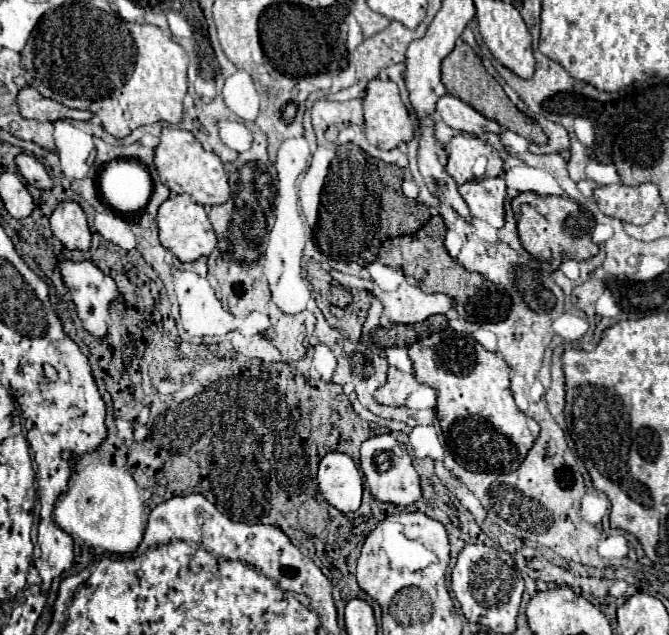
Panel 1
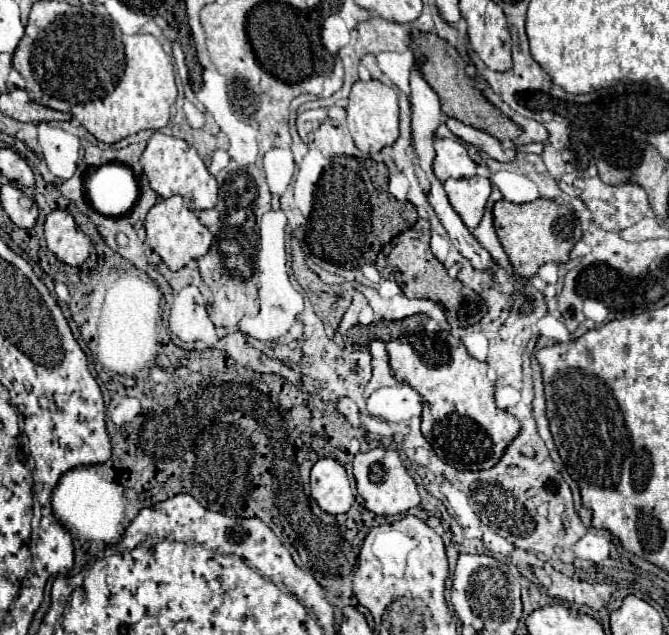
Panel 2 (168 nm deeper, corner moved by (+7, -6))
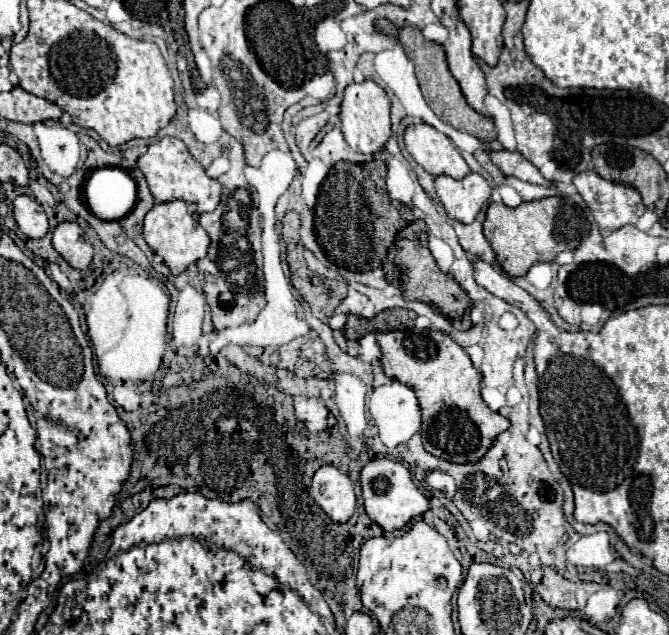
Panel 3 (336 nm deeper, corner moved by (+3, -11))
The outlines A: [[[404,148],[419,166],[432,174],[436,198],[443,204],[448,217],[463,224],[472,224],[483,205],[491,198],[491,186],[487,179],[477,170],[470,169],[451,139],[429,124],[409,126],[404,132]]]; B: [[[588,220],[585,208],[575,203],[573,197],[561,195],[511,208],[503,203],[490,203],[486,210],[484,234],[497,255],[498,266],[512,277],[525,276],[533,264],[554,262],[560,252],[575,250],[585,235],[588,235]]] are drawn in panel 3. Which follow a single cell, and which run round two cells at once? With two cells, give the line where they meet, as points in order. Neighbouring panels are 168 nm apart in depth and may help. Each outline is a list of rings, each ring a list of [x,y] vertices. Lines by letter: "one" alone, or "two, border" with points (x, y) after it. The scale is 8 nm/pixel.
A: two, border (472, 170), (461, 179), (456, 179), (446, 174), (436, 175), (433, 178)
B: one

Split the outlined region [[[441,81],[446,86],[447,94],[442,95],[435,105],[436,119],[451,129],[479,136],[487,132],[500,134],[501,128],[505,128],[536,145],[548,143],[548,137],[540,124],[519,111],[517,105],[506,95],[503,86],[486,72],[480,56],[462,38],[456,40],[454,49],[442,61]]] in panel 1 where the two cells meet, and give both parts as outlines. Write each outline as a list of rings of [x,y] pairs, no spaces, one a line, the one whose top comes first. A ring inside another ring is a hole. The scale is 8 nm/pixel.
[[[462,38],[456,40],[454,49],[442,61],[441,81],[446,86],[447,94],[462,99],[464,103],[474,107],[478,113],[484,115],[487,119],[496,121],[501,128],[513,131],[536,145],[548,143],[548,137],[544,130],[540,128],[540,124],[519,111],[517,105],[512,103],[512,100],[506,95],[503,86],[500,86],[495,77],[486,72],[480,56]]]
[[[450,94],[442,95],[438,99],[435,105],[435,114],[436,119],[441,120],[458,133],[479,136],[487,132],[497,134],[501,132],[501,127],[496,121],[487,119],[474,107]]]

